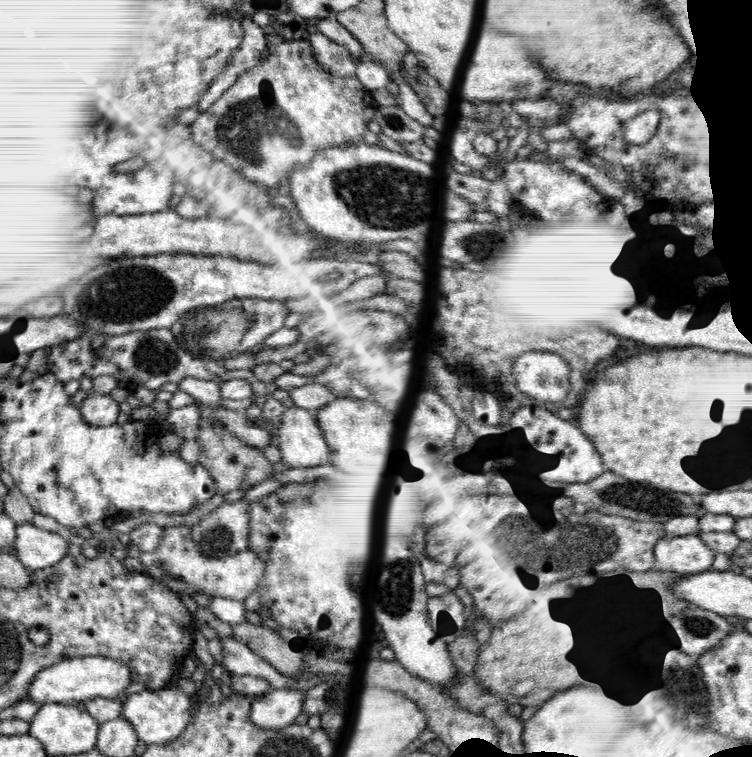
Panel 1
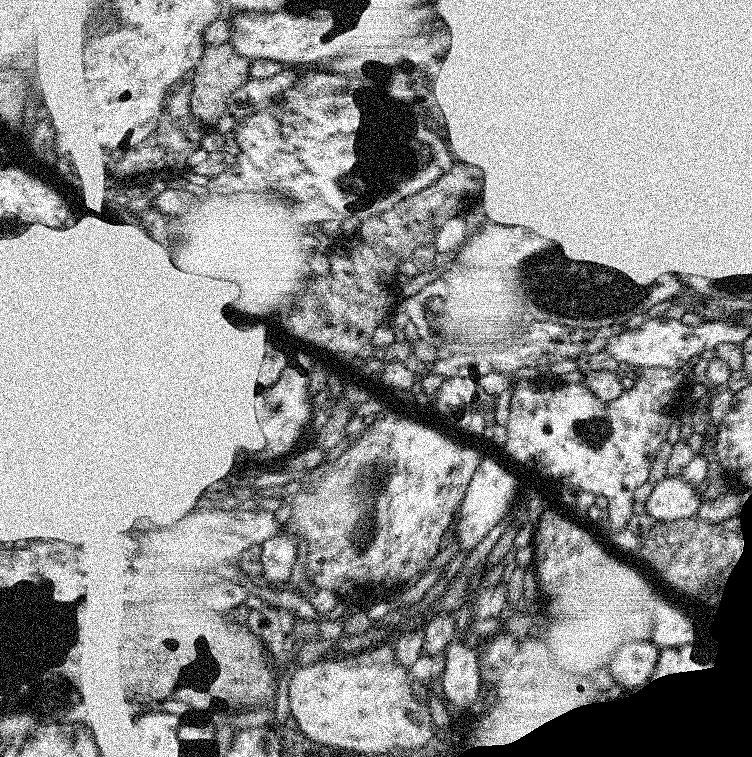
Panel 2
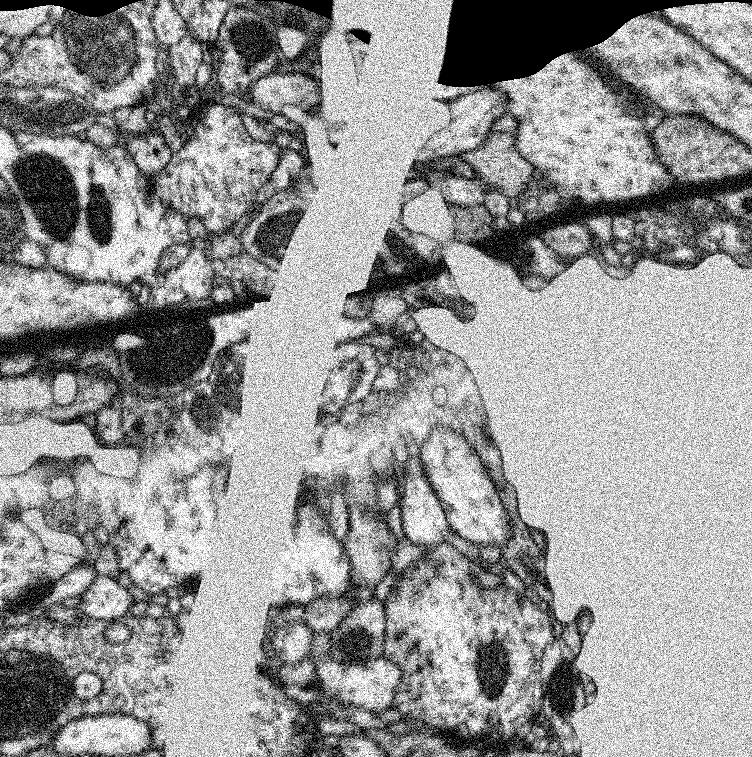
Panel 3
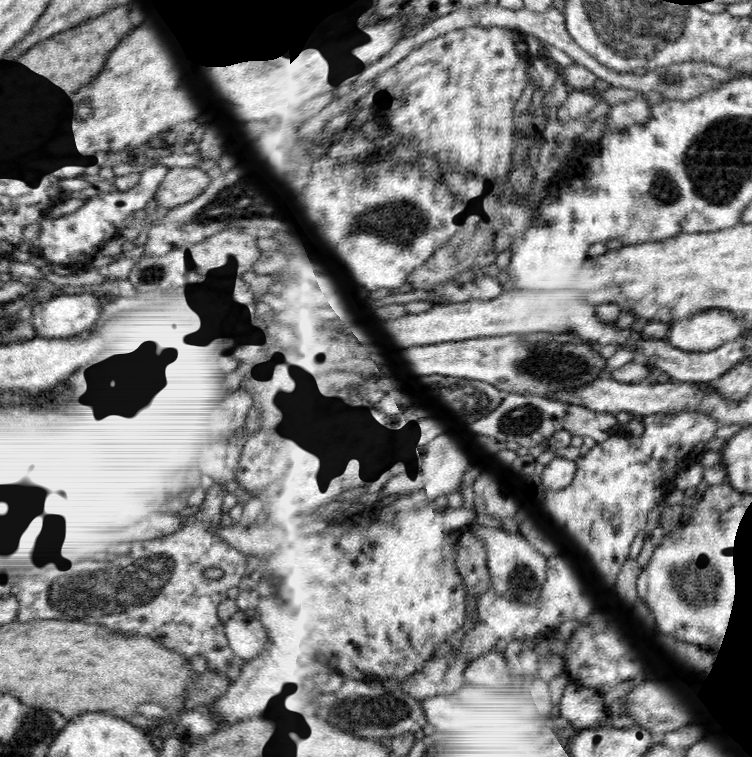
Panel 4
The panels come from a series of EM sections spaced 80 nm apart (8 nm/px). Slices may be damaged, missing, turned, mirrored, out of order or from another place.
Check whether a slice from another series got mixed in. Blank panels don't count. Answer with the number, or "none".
none

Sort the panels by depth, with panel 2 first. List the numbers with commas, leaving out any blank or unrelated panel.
2, 3, 1, 4

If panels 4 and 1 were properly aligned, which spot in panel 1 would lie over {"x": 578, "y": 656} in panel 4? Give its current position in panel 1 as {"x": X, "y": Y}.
{"x": 175, "y": 613}

